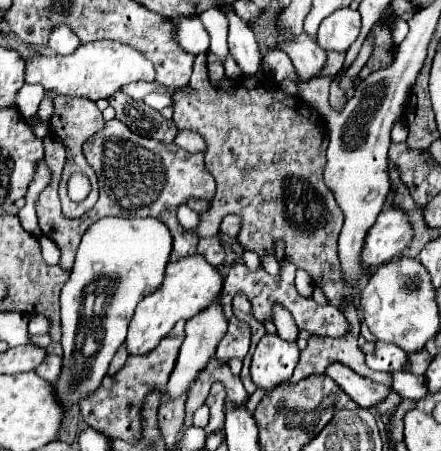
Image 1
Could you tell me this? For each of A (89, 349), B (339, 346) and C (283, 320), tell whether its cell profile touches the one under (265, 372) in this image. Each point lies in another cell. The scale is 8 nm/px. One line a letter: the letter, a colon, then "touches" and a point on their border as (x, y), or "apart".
A: apart
B: touches (292, 371)
C: touches (284, 338)

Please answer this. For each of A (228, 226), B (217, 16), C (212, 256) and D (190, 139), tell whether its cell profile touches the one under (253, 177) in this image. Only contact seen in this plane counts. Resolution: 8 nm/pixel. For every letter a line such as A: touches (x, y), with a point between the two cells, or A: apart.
A: touches (239, 221)
B: touches (215, 55)
C: touches (208, 236)
D: touches (196, 132)

